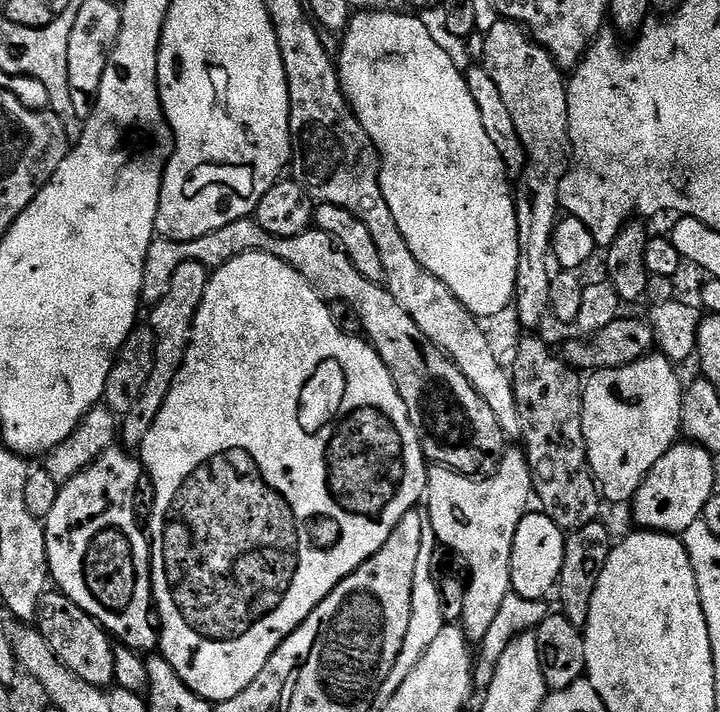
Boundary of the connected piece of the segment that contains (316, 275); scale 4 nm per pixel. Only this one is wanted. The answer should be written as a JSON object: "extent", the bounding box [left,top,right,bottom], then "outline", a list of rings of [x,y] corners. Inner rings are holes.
{"extent":[140,218,506,478],"outline":[[[249,218],[230,222],[230,226],[222,226],[222,230],[214,230],[197,240],[153,239],[142,270],[140,299],[148,306],[162,302],[178,266],[202,264],[215,270],[247,252],[276,256],[298,270],[298,274],[302,274],[302,278],[306,278],[306,282],[310,282],[312,289],[326,302],[350,306],[350,310],[362,318],[364,336],[382,358],[386,370],[390,370],[390,378],[394,378],[394,386],[398,386],[398,394],[402,402],[406,402],[410,422],[414,422],[424,455],[433,465],[452,468],[473,478],[487,478],[499,468],[506,451],[506,437],[498,418],[494,418],[494,410],[486,406],[456,363],[420,333],[410,314],[398,306],[388,289],[358,274],[346,250],[330,234],[307,230],[296,237],[276,237],[267,233],[255,219]]]}

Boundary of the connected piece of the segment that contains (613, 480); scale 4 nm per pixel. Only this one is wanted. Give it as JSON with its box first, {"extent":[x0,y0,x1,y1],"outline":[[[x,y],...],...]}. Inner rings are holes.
{"extent":[582,354,685,505],"outline":[[[649,354],[630,365],[593,371],[584,384],[582,430],[588,447],[588,465],[602,493],[612,504],[627,505],[650,470],[672,449],[682,436],[685,385],[680,384],[677,365],[662,354]]]}

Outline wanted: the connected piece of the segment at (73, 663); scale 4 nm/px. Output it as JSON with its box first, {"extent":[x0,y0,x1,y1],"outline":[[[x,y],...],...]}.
{"extent":[35,590,115,689],"outline":[[[49,590],[44,593],[40,609],[36,611],[35,623],[60,663],[65,664],[73,675],[82,678],[82,682],[90,682],[90,686],[95,688],[107,689],[115,681],[113,641],[94,617],[86,615],[63,592]]]}

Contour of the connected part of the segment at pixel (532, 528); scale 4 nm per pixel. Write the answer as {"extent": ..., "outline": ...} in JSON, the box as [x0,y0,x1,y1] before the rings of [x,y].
{"extent":[510,510,566,601],"outline":[[[529,510],[518,530],[514,530],[514,546],[510,550],[512,592],[524,600],[543,601],[559,585],[562,562],[566,558],[566,533],[543,510]]]}

